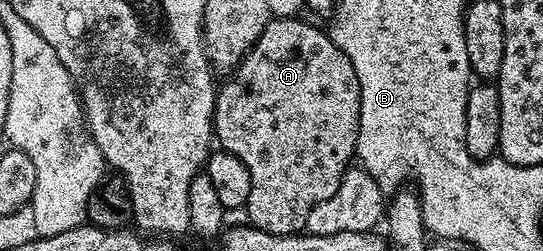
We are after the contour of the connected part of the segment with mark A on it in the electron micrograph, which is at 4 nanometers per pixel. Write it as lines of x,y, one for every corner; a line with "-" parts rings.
300,17
275,18
268,20
261,36
240,60
239,66
231,72
230,77
223,84
219,84
216,92
216,114
214,116
214,139
223,150
234,153
242,165
246,165
250,173
250,197
246,204
248,223
253,227
262,229
266,233
275,235
295,235
303,232
312,215
312,210
319,208
327,199
334,197
340,180
345,171
349,170
356,154
356,138
358,137
358,125
360,124
360,90
358,89
358,77
354,73
354,65
350,65
350,57
338,49
338,45
329,37
327,30
315,27
312,23
303,23

